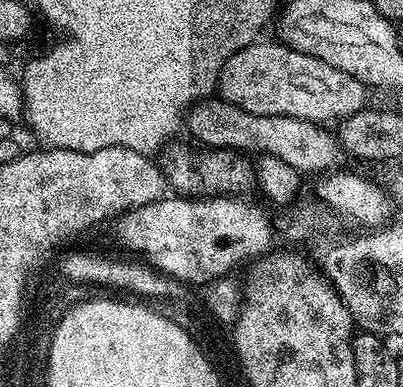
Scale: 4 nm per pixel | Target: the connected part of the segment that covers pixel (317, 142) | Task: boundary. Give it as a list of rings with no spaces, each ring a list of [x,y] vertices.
[[[204,99],[191,106],[187,110],[185,129],[203,144],[200,146],[210,147],[212,150],[248,151],[247,149],[256,145],[257,148],[263,149],[259,151],[264,151],[268,156],[285,159],[285,163],[289,163],[289,167],[296,169],[300,175],[319,175],[324,171],[334,170],[340,164],[341,146],[336,134],[327,130],[330,128],[289,115],[258,117],[239,105],[222,99]]]

